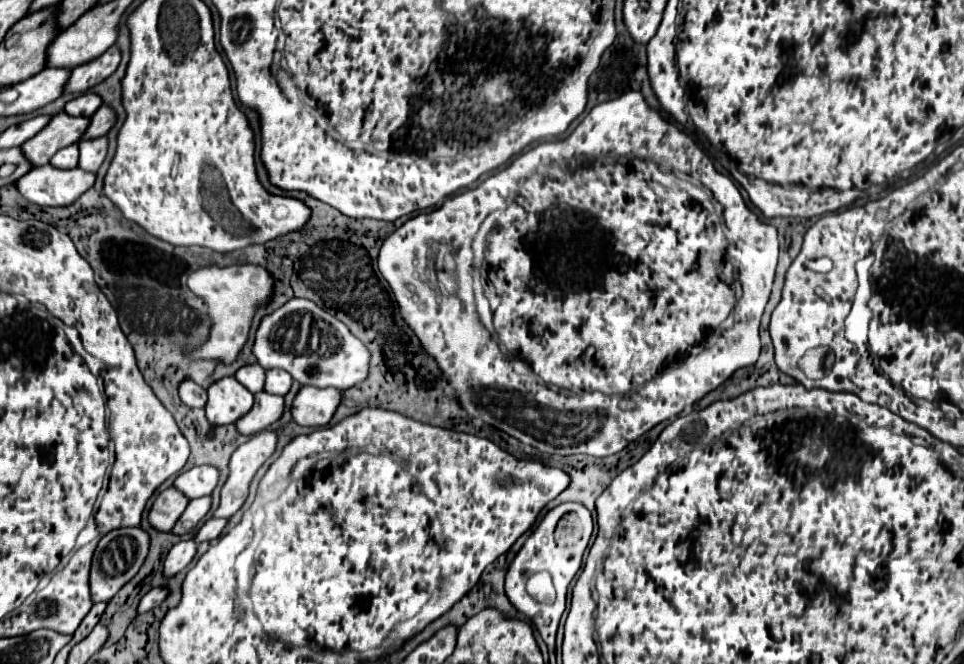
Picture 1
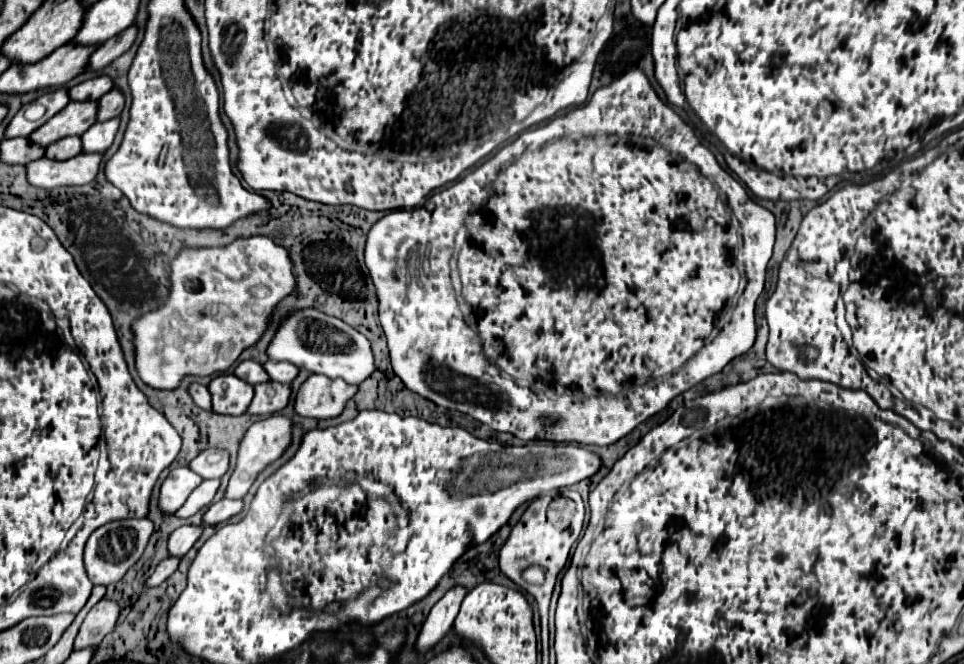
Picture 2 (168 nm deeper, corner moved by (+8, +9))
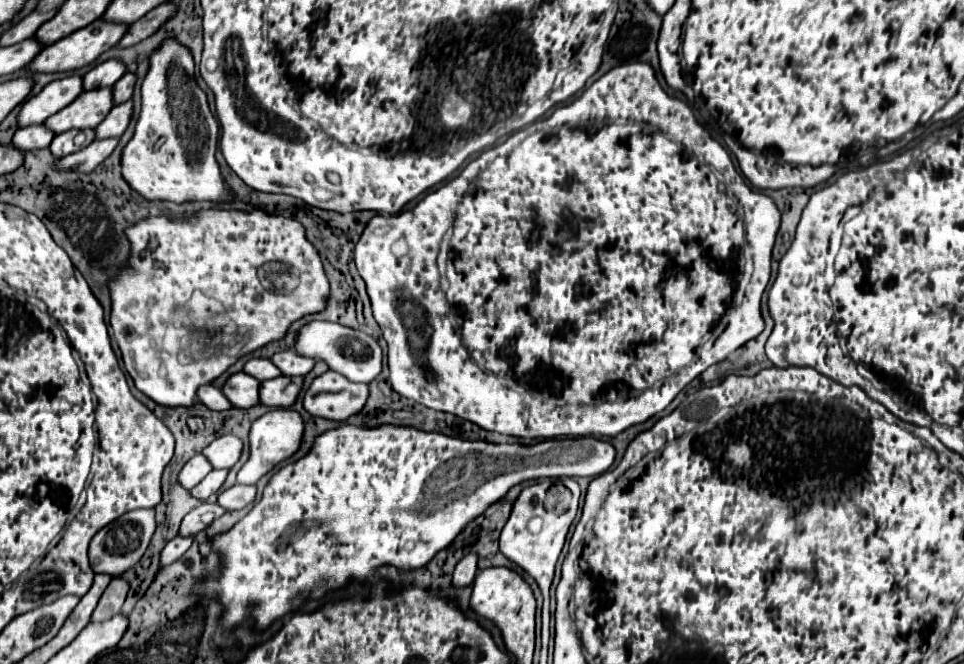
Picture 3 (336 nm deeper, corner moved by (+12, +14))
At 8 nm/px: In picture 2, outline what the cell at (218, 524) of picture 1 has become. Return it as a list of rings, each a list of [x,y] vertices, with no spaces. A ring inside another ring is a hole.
[[[219,500],[219,502],[213,502],[205,516],[203,516],[203,524],[219,524],[219,522],[225,522],[229,518],[233,518],[235,514],[239,514],[243,510],[243,502],[241,500]]]

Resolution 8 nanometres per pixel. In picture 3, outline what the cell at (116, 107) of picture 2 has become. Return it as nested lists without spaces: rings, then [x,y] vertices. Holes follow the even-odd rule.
[[[125,73],[125,77],[115,83],[115,87],[113,87],[113,99],[115,99],[117,105],[123,103],[123,101],[127,101],[127,99],[131,99],[135,81],[137,81],[135,73]]]

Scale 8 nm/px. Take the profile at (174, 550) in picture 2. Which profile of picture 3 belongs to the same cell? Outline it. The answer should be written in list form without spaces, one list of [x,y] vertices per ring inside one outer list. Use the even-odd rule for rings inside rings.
[[[199,503],[191,513],[185,515],[179,535],[197,535],[199,531],[203,531],[211,521],[219,519],[221,515],[225,515],[225,509],[217,503]]]

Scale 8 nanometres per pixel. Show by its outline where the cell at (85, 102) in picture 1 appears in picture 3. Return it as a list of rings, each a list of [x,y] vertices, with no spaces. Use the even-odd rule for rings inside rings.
[[[107,59],[99,65],[95,65],[85,77],[83,77],[83,87],[87,91],[99,89],[99,87],[113,87],[123,75],[127,73],[127,67],[119,59]]]

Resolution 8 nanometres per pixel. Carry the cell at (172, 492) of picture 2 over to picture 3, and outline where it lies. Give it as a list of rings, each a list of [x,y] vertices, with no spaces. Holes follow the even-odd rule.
[[[199,453],[199,455],[191,457],[191,459],[185,463],[185,467],[183,467],[181,473],[179,473],[179,483],[181,483],[185,489],[193,489],[201,479],[207,477],[207,473],[209,473],[211,469],[213,469],[211,463],[209,463],[205,457],[201,457],[201,453]]]

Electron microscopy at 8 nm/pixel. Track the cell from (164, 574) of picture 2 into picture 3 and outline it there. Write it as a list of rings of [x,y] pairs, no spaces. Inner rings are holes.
[[[177,535],[175,539],[171,539],[171,541],[165,545],[163,553],[161,553],[161,567],[177,561],[177,559],[191,547],[191,543],[193,543],[193,535],[189,535],[189,537]]]

